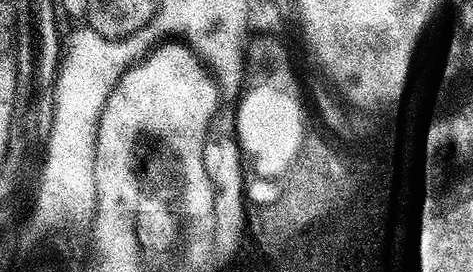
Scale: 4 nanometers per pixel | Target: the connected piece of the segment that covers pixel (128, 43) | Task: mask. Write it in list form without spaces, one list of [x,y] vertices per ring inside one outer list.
[[[81,27],[63,42],[59,60],[63,83],[59,84],[59,92],[53,95],[57,98],[56,133],[52,133],[52,153],[48,153],[44,185],[40,185],[40,213],[52,213],[56,221],[66,221],[70,225],[91,222],[96,216],[96,129],[102,123],[109,93],[117,88],[124,70],[145,52],[142,38],[137,35],[115,41],[98,35],[98,31]]]

